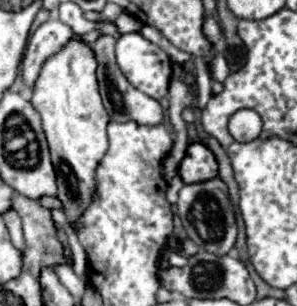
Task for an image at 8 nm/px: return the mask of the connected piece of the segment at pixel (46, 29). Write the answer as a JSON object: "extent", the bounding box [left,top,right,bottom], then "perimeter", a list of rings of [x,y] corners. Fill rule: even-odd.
{"extent":[21,20,75,86],"perimeter":[[[47,20],[35,30],[35,34],[27,42],[21,64],[27,86],[35,84],[43,62],[53,54],[57,54],[63,46],[67,46],[67,42],[71,42],[73,36],[75,32],[71,30],[71,26],[63,24],[61,20]]]}

